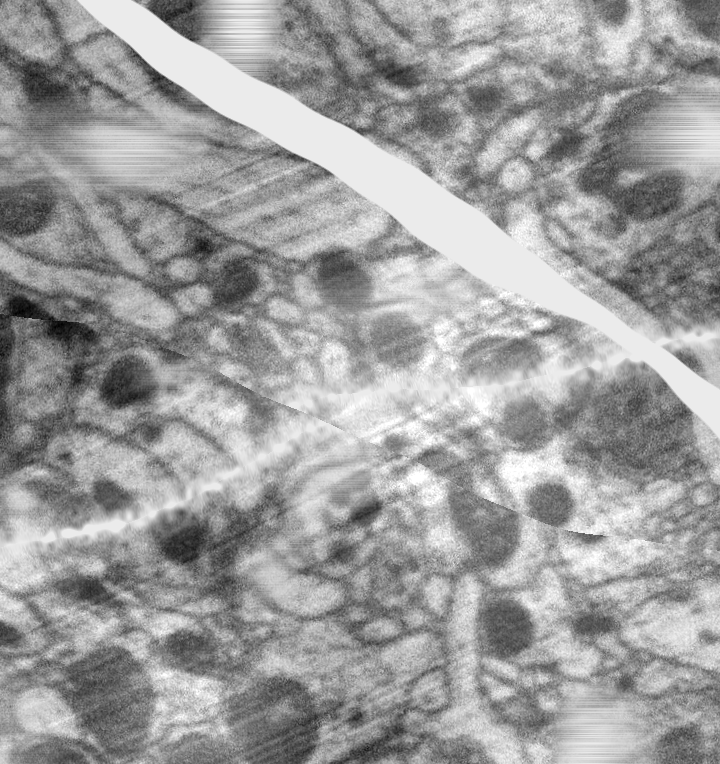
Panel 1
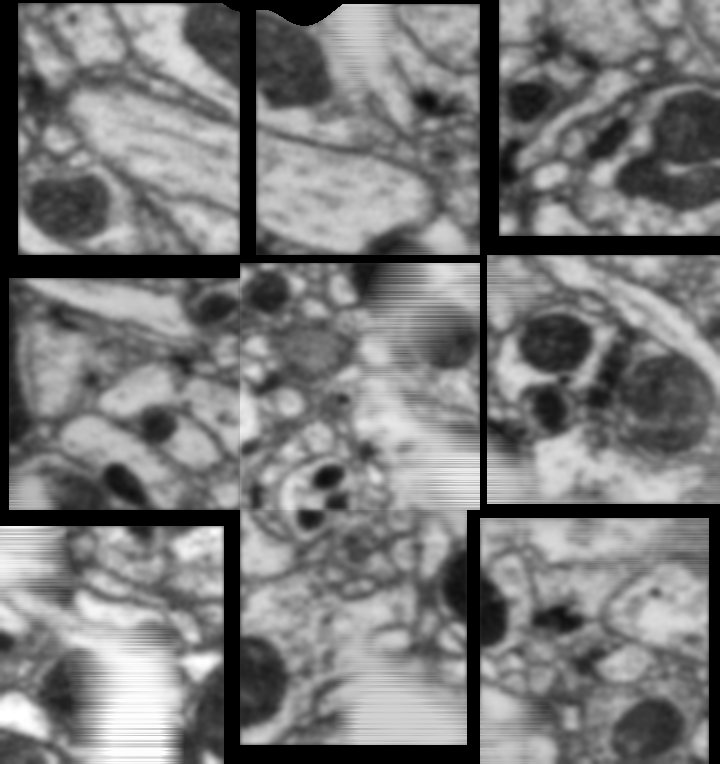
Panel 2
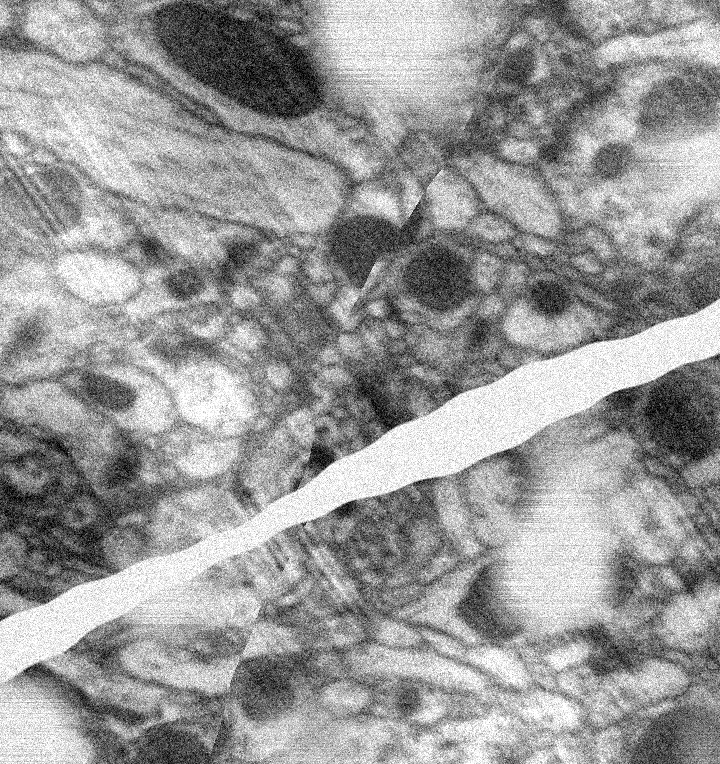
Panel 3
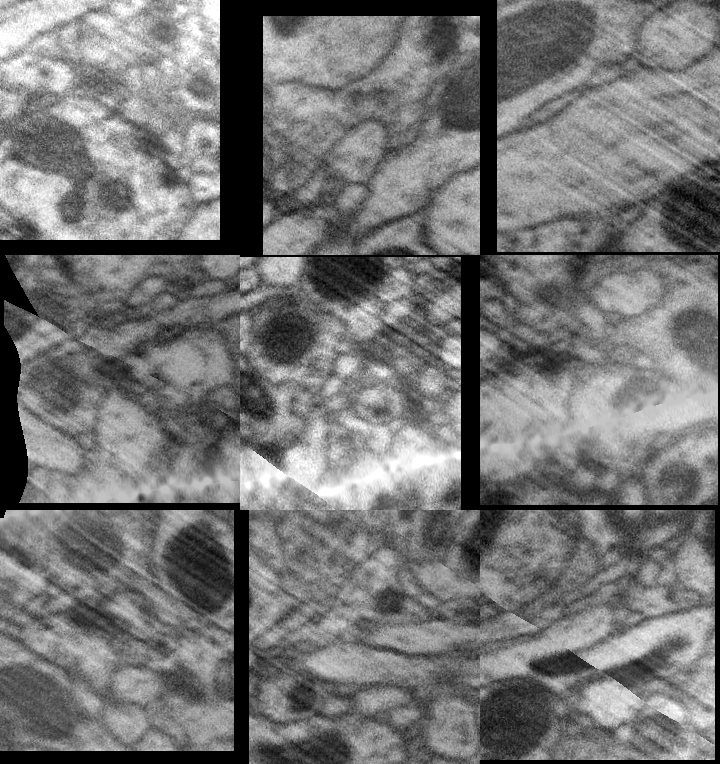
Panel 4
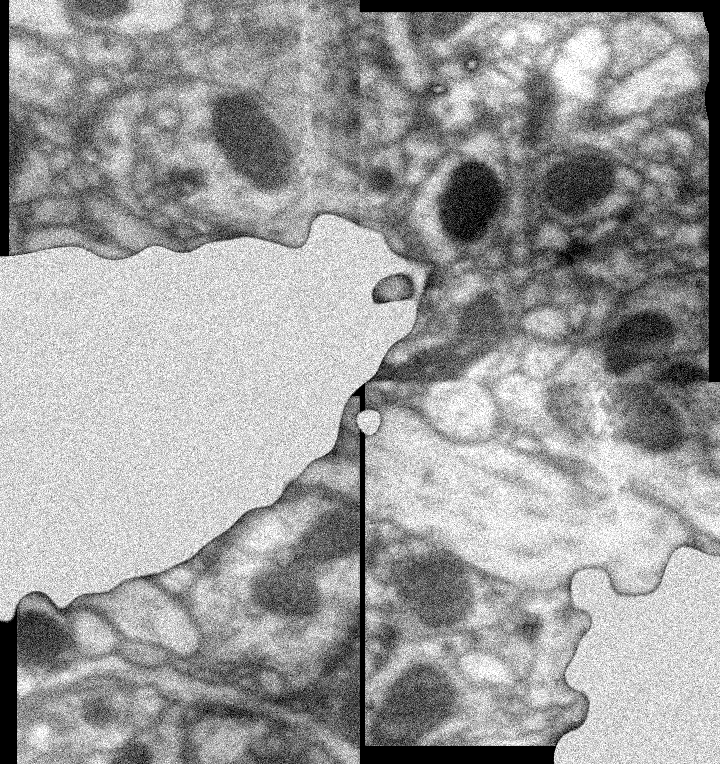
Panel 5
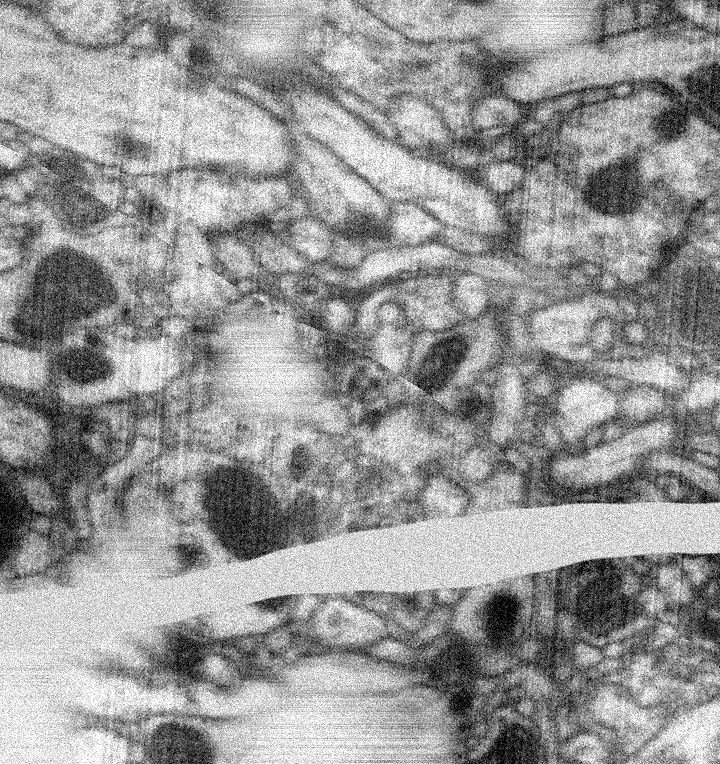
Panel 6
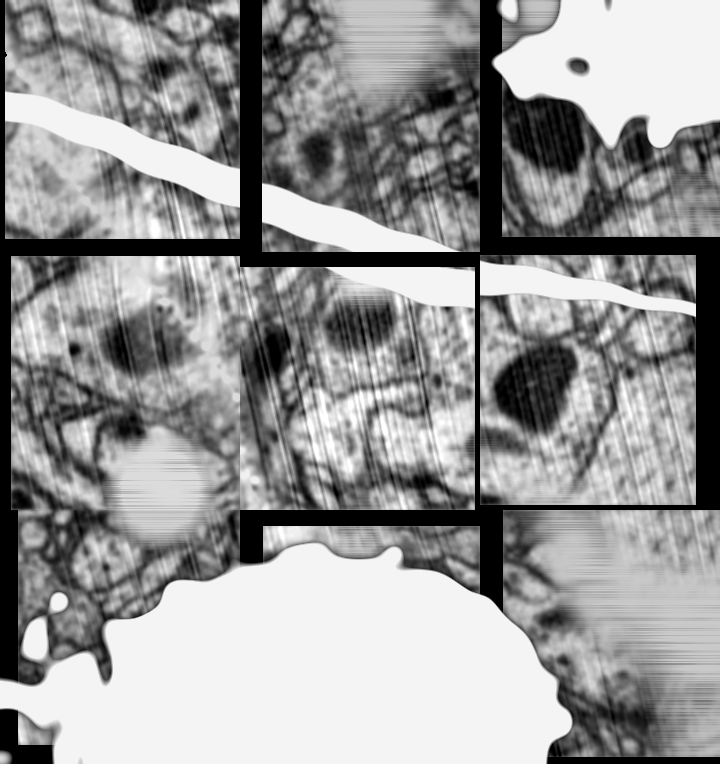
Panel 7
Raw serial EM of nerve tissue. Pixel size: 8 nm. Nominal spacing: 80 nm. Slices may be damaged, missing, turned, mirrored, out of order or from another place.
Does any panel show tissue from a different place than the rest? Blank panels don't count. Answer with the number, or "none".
7

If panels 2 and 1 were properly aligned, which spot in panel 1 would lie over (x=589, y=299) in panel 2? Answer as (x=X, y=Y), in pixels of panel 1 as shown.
(x=540, y=317)

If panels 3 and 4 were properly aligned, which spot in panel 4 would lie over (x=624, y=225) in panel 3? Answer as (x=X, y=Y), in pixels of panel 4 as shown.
(x=127, y=264)

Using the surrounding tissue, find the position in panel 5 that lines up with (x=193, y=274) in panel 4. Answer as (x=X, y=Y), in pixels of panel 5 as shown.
(x=216, y=656)

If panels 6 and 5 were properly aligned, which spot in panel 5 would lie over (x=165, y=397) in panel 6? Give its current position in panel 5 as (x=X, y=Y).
(x=165, y=29)

